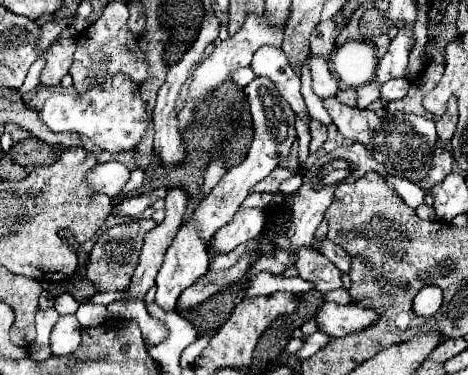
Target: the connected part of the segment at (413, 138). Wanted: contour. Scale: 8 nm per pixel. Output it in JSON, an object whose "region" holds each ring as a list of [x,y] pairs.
{"region":[[[336,95],[322,99],[324,109],[328,111],[328,115],[332,117],[334,125],[340,129],[340,133],[344,137],[350,137],[362,145],[366,145],[374,159],[380,161],[382,165],[386,165],[386,169],[392,175],[398,175],[402,179],[416,179],[420,181],[426,176],[430,168],[429,163],[424,163],[424,157],[433,155],[436,148],[436,129],[434,129],[434,121],[428,117],[420,117],[420,115],[408,115],[408,113],[396,113],[396,115],[386,115],[384,119],[380,119],[374,111],[368,109],[352,109],[344,103],[338,101]]]}

